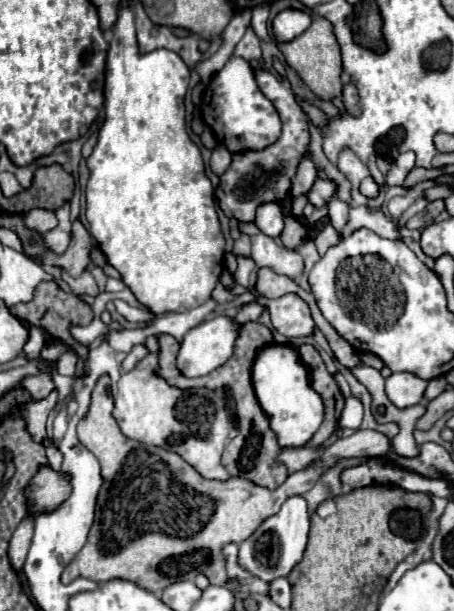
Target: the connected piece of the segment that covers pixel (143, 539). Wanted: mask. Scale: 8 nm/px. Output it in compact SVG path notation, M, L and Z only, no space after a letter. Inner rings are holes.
M104 375L92 391L88 415L78 425L80 443L100 461L104 485L98 493L96 519L88 541L62 573L64 585L78 577L96 583L126 579L156 593L176 581L194 581L208 563L220 557L226 543L242 543L248 539L266 517L278 513L286 497L302 495L312 489L322 473L340 459L384 457L390 451L390 443L382 433L358 429L354 435L326 447L318 461L292 473L278 489L254 485L244 477L228 477L226 481L204 479L178 453L148 445L144 445L144 451L136 451L142 445L122 435L112 417L114 401L108 389L110 377ZM134 455L140 455L140 465L136 467L132 467L132 461L136 461ZM154 523L160 527L156 529Z

